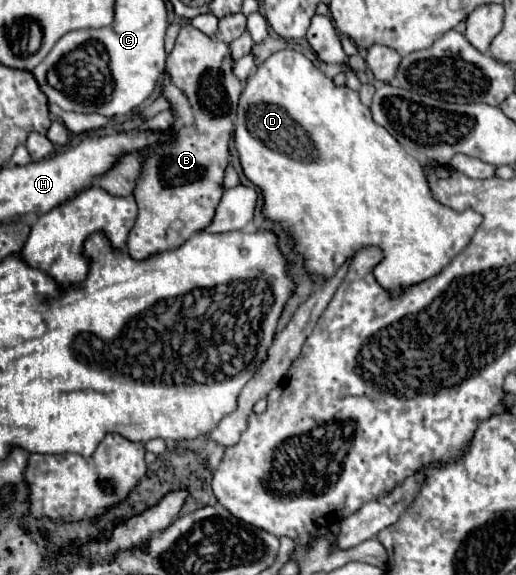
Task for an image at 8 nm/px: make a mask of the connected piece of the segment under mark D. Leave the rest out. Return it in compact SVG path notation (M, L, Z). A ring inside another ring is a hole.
M293 49L273 53L247 77L237 107L235 145L245 177L263 193L263 213L267 219L285 225L305 257L307 271L319 277L333 277L345 257L353 257L365 245L377 245L383 249L385 261L373 273L381 287L401 293L401 289L437 275L465 249L483 219L471 209L455 213L433 201L419 161L371 119L371 111L359 101L359 93L347 85L335 85L303 53Z

